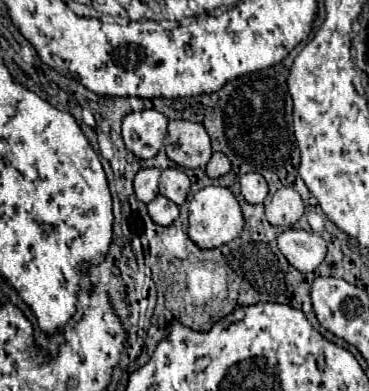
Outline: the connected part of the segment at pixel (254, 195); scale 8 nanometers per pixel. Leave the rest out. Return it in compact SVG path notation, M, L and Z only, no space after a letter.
M249 172L241 176L241 194L249 204L261 204L267 196L267 182L261 174Z

